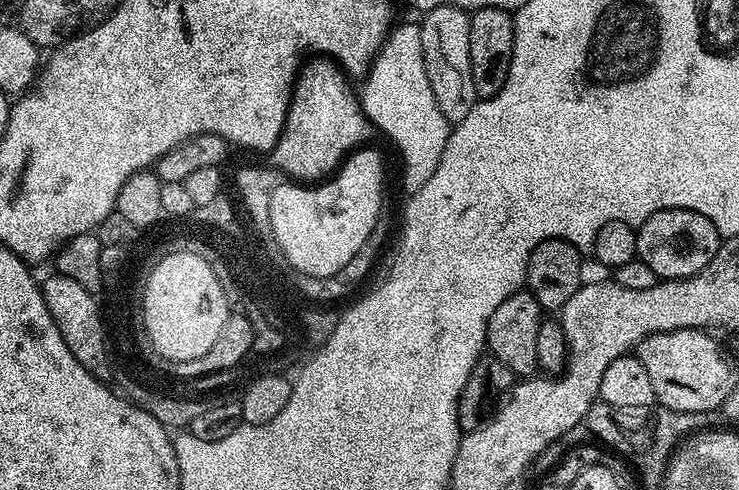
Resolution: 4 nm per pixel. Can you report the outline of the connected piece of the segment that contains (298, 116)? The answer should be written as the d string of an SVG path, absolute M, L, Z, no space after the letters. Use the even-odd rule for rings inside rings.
M312 58L301 67L290 92L288 113L284 116L284 125L278 142L270 153L271 163L285 176L296 182L320 182L331 177L344 163L353 150L365 143L370 129L370 121L364 114L361 101L344 85L346 73L331 58Z

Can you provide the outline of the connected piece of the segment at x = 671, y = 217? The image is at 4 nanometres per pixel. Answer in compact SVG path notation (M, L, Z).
M667 208L650 214L636 233L636 254L660 280L681 280L698 274L720 248L720 231L702 214L685 208Z

